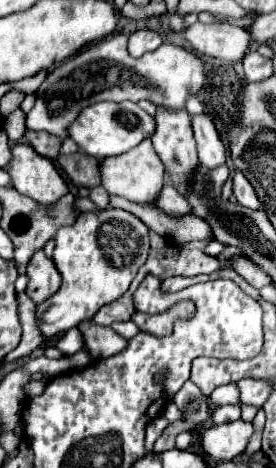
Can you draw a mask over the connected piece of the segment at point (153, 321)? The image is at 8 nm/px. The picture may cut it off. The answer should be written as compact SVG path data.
M179 304L175 308L171 308L169 312L163 312L156 315L143 314L143 312L135 312L133 316L133 322L139 326L139 329L149 334L153 334L158 338L169 336L173 330L173 322L175 318L187 314L189 310L193 310L191 306L185 306L185 304Z

